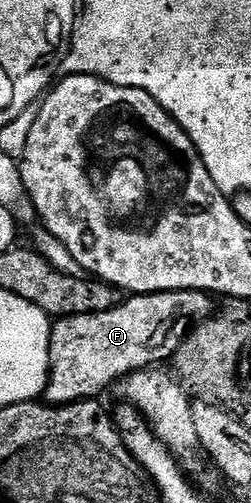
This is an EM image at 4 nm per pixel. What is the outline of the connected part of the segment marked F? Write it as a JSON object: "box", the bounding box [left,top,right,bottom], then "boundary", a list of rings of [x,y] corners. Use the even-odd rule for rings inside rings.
{"box":[43,292,214,406],"boundary":[[[152,292],[146,296],[136,294],[125,301],[114,303],[106,312],[79,314],[58,319],[49,329],[49,380],[45,385],[43,396],[50,405],[64,406],[76,404],[100,397],[104,388],[109,388],[123,380],[130,372],[148,369],[165,352],[165,343],[176,324],[184,320],[207,320],[214,315],[214,297],[208,292]]]}

